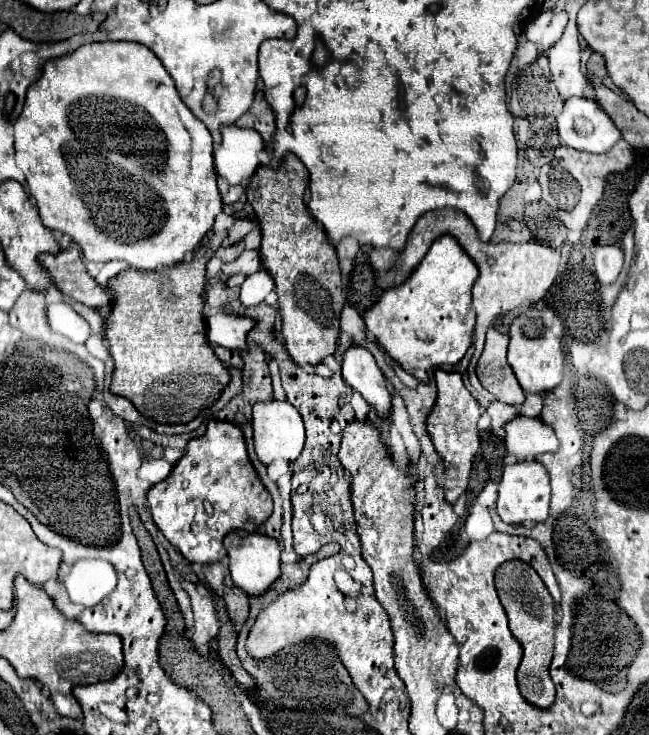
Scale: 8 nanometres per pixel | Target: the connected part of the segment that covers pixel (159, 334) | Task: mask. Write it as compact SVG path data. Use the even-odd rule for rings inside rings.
M208 240L202 244L190 260L160 270L124 270L108 282L112 296L112 312L104 320L104 336L108 340L110 354L114 358L114 376L110 384L112 394L120 394L136 406L136 410L158 424L186 424L194 420L202 410L210 408L220 392L226 388L230 374L226 366L216 358L208 340L204 340L204 286L206 286L206 262L216 252L218 242Z

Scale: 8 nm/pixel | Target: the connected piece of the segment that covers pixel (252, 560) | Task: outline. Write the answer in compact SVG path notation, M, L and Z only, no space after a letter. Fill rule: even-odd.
M232 530L224 538L224 546L228 550L230 558L230 576L234 586L244 590L248 596L260 596L264 594L272 582L280 576L280 546L276 538L270 538L266 534L258 532L246 532L246 530Z

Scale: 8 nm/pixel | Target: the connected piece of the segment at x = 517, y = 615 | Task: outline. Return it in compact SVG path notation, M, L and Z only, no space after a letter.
M512 560L498 568L496 590L498 590L504 610L508 614L510 630L524 650L524 656L522 656L522 662L518 668L520 692L530 704L546 704L546 692L554 690L554 684L548 674L552 654L554 654L554 626L556 626L554 600L552 600L550 592L546 590L542 578L536 574L536 570L520 560Z

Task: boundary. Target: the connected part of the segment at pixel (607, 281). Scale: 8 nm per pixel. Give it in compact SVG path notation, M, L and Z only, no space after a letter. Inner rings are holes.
M616 244L598 246L598 250L594 252L594 258L592 258L594 278L604 286L614 284L618 274L622 272L622 264L624 264L624 252L620 246L616 246Z

